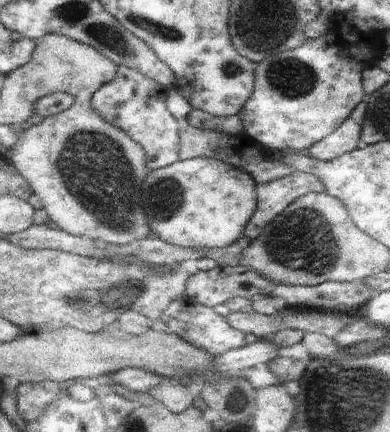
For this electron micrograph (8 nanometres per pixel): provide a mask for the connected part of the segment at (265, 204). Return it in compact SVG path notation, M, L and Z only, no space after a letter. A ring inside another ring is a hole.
M297 172L275 179L257 187L257 209L245 227L249 239L257 237L257 229L263 229L289 204L309 192L325 192L323 182L313 173Z

